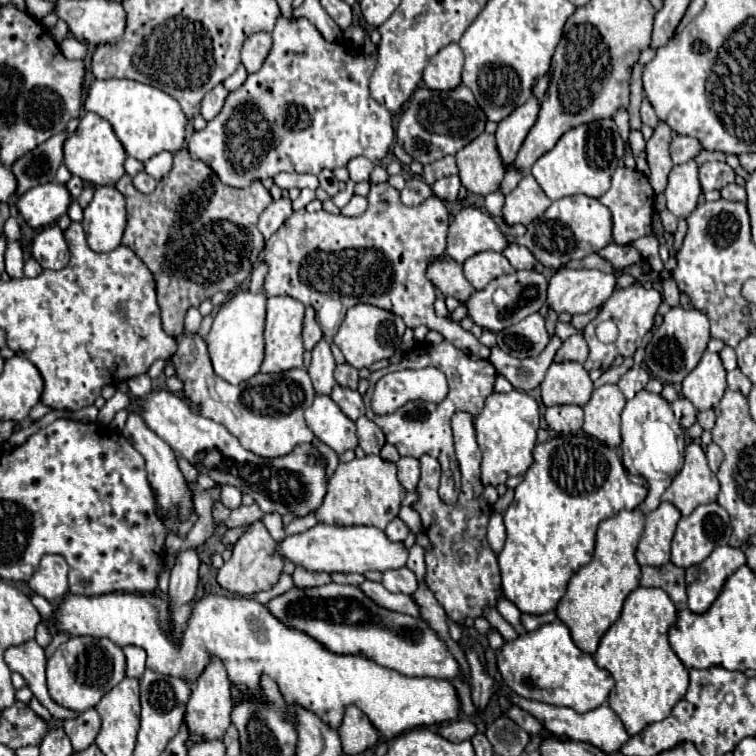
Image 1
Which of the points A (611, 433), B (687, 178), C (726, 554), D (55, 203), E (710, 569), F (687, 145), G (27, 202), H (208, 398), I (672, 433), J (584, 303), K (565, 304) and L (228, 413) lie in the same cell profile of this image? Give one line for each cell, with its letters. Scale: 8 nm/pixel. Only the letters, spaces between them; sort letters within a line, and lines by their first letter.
A
B
C E
D G
F
H L
I
J K

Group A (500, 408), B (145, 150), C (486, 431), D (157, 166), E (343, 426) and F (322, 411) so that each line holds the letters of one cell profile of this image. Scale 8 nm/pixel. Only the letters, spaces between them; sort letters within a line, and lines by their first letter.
A C
B
D
E F

